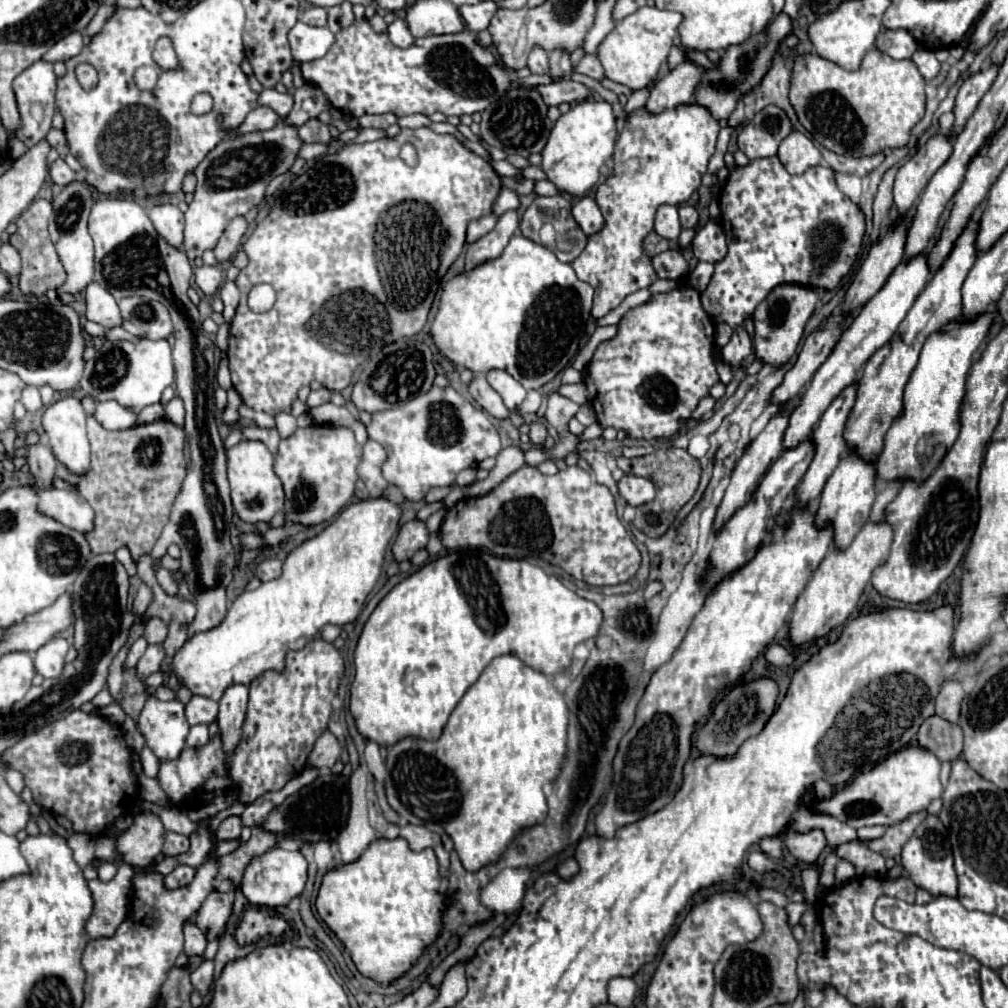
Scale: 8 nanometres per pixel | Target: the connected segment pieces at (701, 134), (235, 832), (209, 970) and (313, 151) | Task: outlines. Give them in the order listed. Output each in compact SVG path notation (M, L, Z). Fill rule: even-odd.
M695 104L677 106L673 110L665 110L661 114L649 114L643 108L633 112L619 134L613 154L613 176L607 178L597 190L597 204L605 216L605 228L593 236L589 236L585 250L573 260L573 268L577 276L589 282L595 290L591 316L597 320L617 308L625 296L637 292L639 288L647 288L657 274L653 270L651 258L643 250L643 238L653 230L655 212L663 204L681 204L689 200L689 196L699 188L701 176L707 172L707 162L715 152L715 142L719 134L719 122L705 112L705 108L697 108Z
M227 816L219 828L217 828L217 838L219 840L231 840L231 838L239 838L241 836L241 816Z
M205 960L193 974L191 974L191 984L201 996L207 996L211 984L213 984L213 962Z
M305 144L301 150L301 158L309 160L309 158L317 158L321 154L325 154L329 150L331 144Z

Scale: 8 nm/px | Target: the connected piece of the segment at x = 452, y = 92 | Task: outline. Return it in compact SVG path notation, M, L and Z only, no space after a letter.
M365 18L341 30L337 34L333 48L321 60L301 64L301 72L307 82L317 84L325 92L329 102L347 116L385 114L385 112L393 112L397 116L407 116L417 112L425 116L431 116L433 112L443 112L445 116L473 114L473 112L483 112L493 100L501 98L511 88L511 80L515 78L513 72L503 68L497 62L497 58L487 48L481 48L475 40L477 40L475 32L463 30L445 36L425 36L423 40L417 40L409 48L397 48L389 42L387 34L377 34Z

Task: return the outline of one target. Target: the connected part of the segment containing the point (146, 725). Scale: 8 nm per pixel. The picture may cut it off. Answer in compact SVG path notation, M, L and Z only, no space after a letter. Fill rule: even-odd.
M149 694L137 726L145 736L147 746L161 762L179 758L189 734L189 722L185 718L183 702L161 702L153 694Z

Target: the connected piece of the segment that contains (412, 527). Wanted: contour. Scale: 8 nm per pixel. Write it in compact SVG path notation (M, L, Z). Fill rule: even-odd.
M411 520L405 522L393 542L393 558L397 562L409 560L417 550L421 550L429 540L429 530L425 526L425 522L421 520Z

